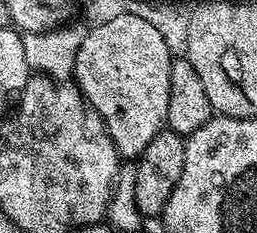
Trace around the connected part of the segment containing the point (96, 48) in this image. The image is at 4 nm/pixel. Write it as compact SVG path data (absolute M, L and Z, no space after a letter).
M116 16L83 35L75 61L73 82L83 93L87 105L105 124L120 159L138 159L139 154L149 148L149 140L153 140L153 136L157 136L166 127L169 112L169 68L172 61L173 53L161 38L161 33L139 16Z

